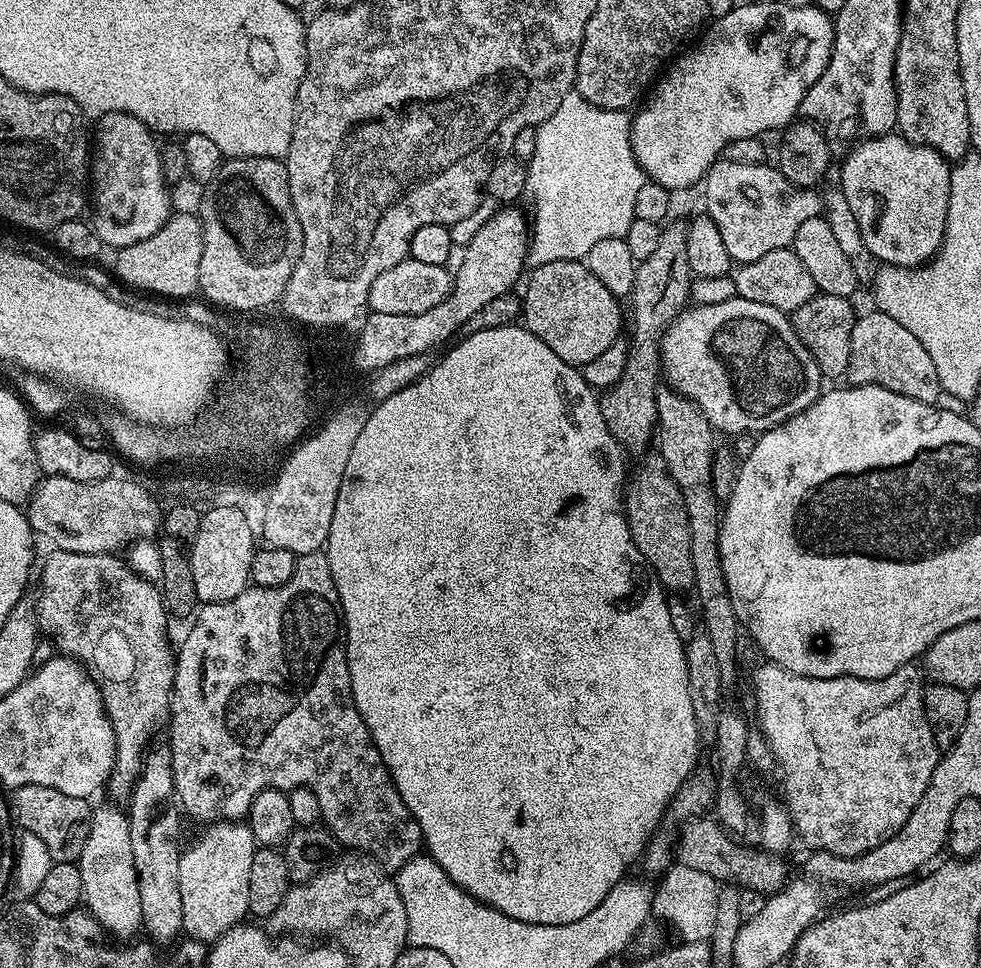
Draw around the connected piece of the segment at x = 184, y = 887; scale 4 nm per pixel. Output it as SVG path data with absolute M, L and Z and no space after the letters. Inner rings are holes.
M212 822L192 845L180 853L178 886L182 890L182 922L191 939L214 942L226 930L249 915L250 862L254 862L256 839L247 823Z

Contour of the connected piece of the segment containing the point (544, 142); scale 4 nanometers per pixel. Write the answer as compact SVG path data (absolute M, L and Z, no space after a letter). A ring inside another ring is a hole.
M574 90L562 98L558 110L550 114L536 128L537 141L532 159L528 165L527 199L536 200L536 217L530 220L530 243L526 253L529 265L535 266L559 260L580 260L588 252L588 245L601 236L618 238L630 230L630 222L636 219L634 202L638 190L646 182L638 158L632 149L632 116L627 111L599 109L596 116L580 116L580 112L593 111L592 104L586 102Z

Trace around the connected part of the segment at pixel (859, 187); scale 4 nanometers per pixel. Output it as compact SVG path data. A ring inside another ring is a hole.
M899 134L859 141L852 150L840 168L838 186L846 194L846 202L850 202L850 210L858 221L858 230L862 230L866 250L870 250L880 264L893 264L899 268L918 268L927 264L944 241L952 177L949 161L934 149L924 144L914 145Z

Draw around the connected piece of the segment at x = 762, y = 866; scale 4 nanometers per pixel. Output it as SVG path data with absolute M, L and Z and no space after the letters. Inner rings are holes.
M695 818L687 821L678 832L679 863L690 866L691 869L702 870L710 874L716 881L731 882L741 889L751 892L771 894L780 891L790 879L790 871L783 864L779 855L765 852L759 847L747 848L744 844L735 844L731 832L715 819Z

